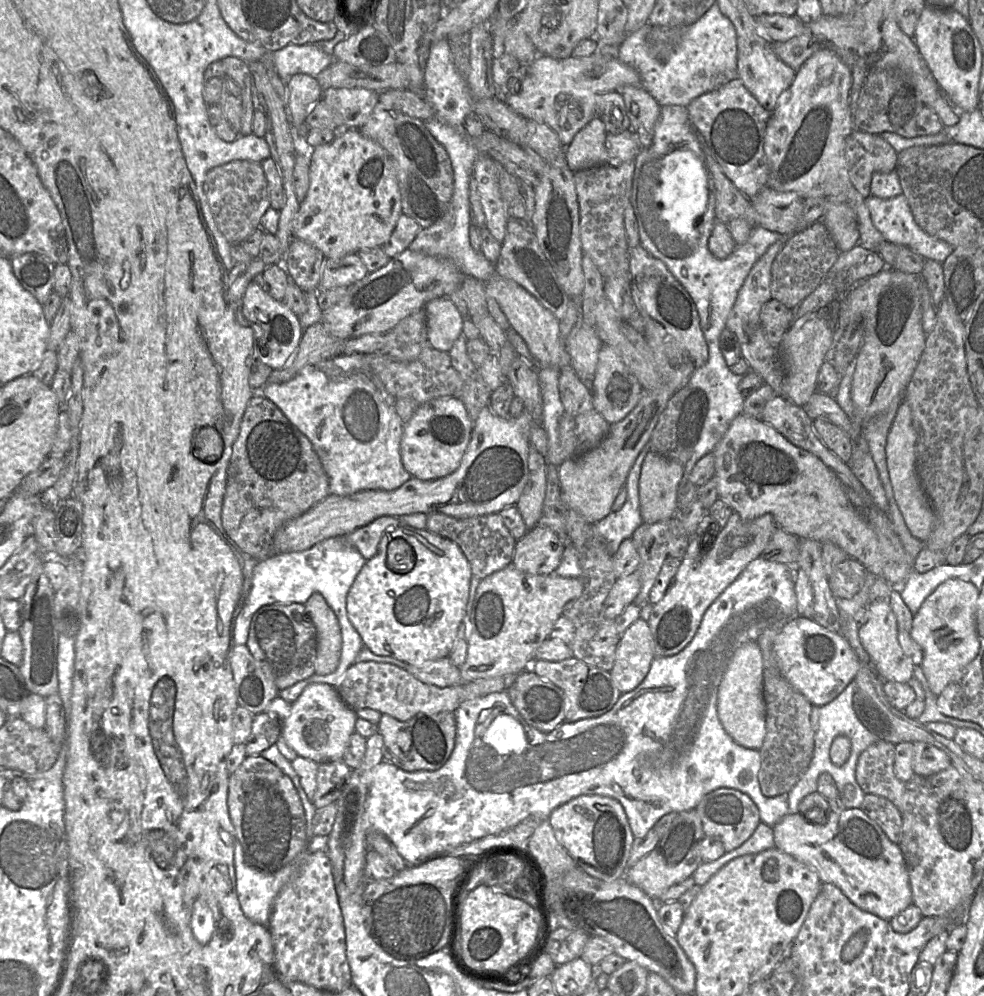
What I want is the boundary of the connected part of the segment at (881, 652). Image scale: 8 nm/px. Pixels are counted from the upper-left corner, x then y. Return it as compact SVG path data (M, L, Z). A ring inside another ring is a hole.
M887 600L872 601L867 607L868 620L859 627L858 635L863 648L883 681L908 683L913 676L914 663L904 652L898 641L898 626L896 616Z

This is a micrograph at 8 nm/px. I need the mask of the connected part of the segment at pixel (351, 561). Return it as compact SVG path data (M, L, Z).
M335 536L318 542L304 551L273 555L256 563L249 596L236 620L234 629L235 645L246 644L252 617L261 607L275 603L305 604L314 592L319 592L324 597L334 611L341 629L342 650L336 670L329 675L315 673L309 678L280 691L279 696L286 702L293 703L304 689L311 684L335 680L337 675L342 674L343 671L346 672L352 664L356 663L356 657L364 644L348 618L346 600L351 585L366 561L359 551L349 543L346 536Z

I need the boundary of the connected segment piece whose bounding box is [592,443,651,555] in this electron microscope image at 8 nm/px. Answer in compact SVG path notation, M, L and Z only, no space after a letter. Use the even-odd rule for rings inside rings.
M647 443L629 471L624 486L627 498L622 508L592 524L593 534L605 540L608 551L612 555L619 549L622 541L631 538L636 528L643 523L639 503L639 480L643 461L650 451L651 448Z

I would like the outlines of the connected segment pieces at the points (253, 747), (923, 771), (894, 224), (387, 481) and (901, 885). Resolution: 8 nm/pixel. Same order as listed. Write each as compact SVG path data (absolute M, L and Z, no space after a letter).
M267 712L254 715L251 733L245 744L247 756L260 755L276 744L281 732L281 723Z
M926 742L912 743L912 769L916 775L930 776L952 765L949 757L936 746Z
M870 194L866 199L872 222L884 238L893 244L904 245L925 259L943 263L953 251L947 242L930 236L915 221L908 201L904 194L883 199Z
M341 354L320 363L308 365L288 382L282 384L266 383L263 386L263 396L272 401L282 411L287 419L311 442L312 447L318 455L325 472L331 473L332 490L329 490L330 494L346 496L363 490L392 491L403 485L412 477L402 464L400 443L404 423L401 421L396 412L396 399L386 391L381 380L374 374L367 362L367 357L365 354Z
M861 809L829 812L823 824L808 822L800 813L787 814L773 827L775 847L813 869L822 883L833 884L860 910L890 920L913 904L909 875L899 844L892 843Z

